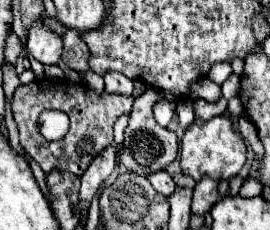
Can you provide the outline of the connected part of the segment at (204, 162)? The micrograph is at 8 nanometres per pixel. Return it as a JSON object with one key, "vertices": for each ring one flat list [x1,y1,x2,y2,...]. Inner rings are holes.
{"vertices":[[229,114,215,116,207,122,195,118,193,124,185,130,185,136,181,138,181,172,191,176,195,182,201,180,203,174,215,180,229,180,243,168,245,154,247,154,245,142,241,134,235,130]]}

